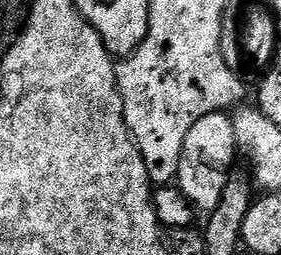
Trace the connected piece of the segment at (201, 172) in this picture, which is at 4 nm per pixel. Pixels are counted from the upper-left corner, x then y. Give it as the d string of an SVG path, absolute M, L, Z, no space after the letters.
M226 111L207 114L185 136L175 180L200 213L210 214L219 207L221 195L232 177L231 170L238 154L235 122Z

